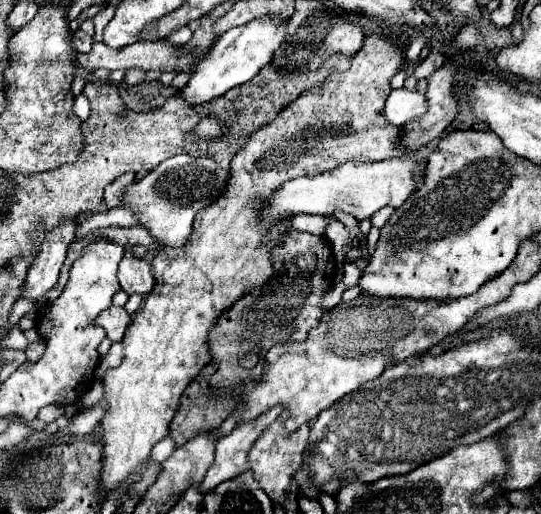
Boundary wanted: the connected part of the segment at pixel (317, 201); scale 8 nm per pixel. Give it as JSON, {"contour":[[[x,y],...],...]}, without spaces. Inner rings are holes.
{"contour":[[[404,154],[400,158],[390,158],[382,162],[354,162],[342,164],[330,172],[318,174],[314,178],[296,178],[286,182],[264,208],[268,216],[284,216],[284,214],[334,214],[346,212],[356,220],[370,218],[384,206],[398,208],[404,200],[416,190],[414,174],[418,170],[426,170],[426,160],[416,154]]]}

